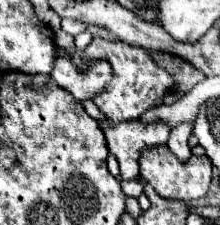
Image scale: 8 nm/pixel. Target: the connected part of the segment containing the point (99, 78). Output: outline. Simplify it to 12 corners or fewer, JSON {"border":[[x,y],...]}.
{"border":[[58,49],[52,79],[78,101],[110,81],[106,61],[78,73],[70,51]]}

